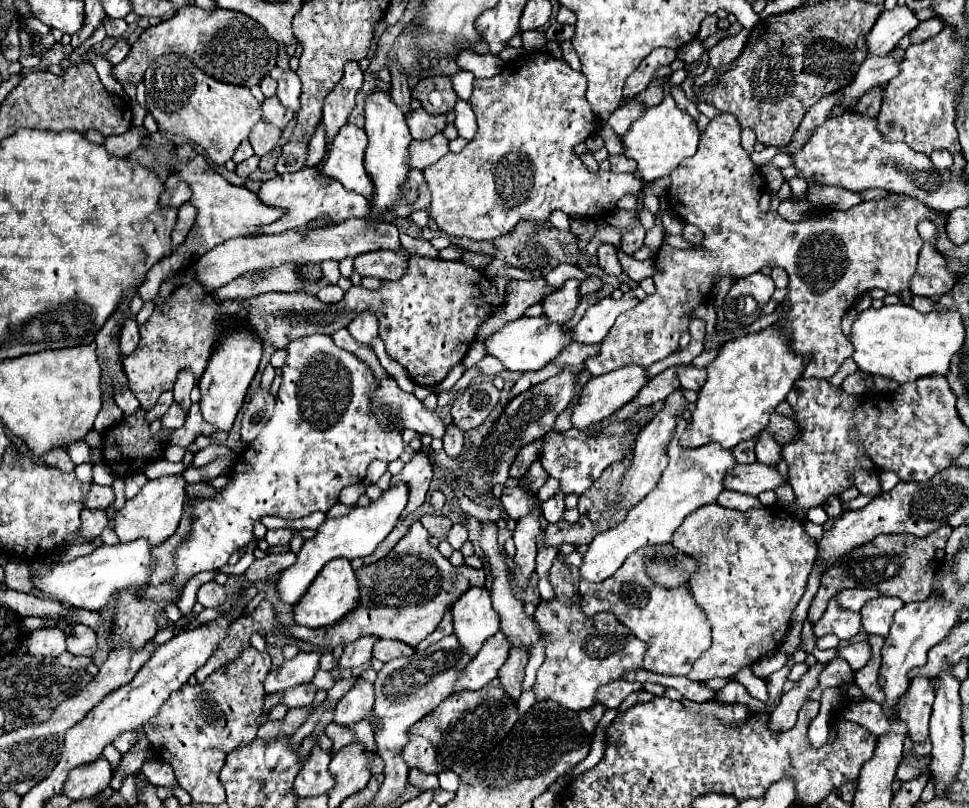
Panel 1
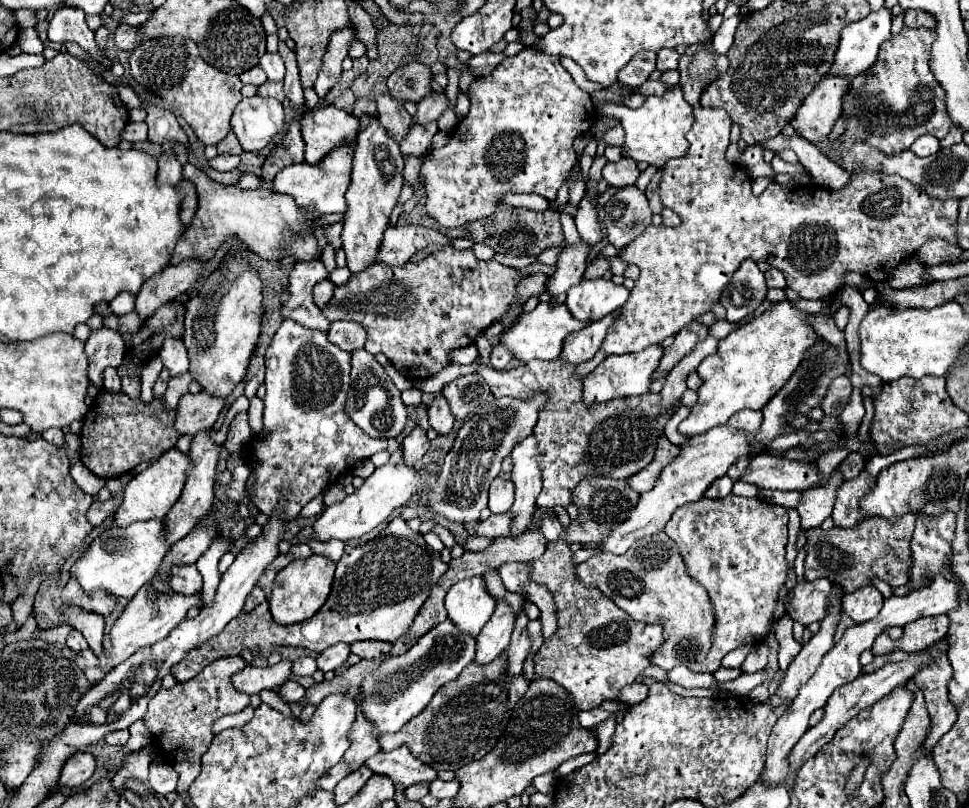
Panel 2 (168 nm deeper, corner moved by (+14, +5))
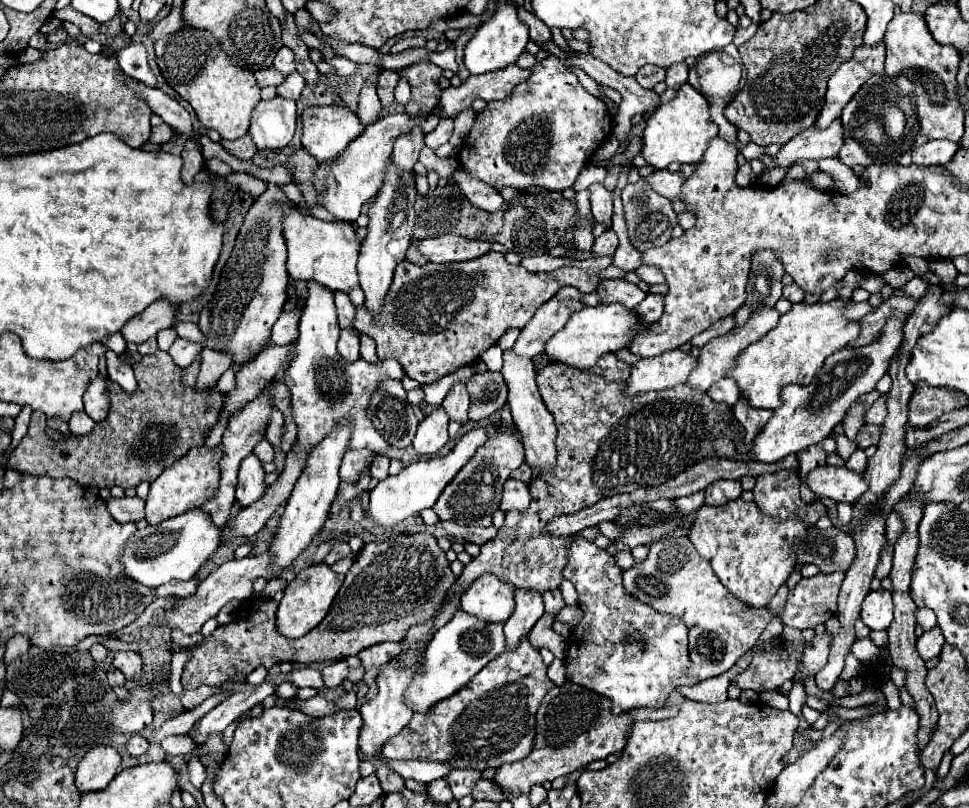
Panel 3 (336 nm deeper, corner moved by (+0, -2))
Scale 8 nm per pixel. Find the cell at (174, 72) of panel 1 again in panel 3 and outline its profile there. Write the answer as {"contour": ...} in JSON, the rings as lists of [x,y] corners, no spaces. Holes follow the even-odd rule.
{"contour":[[[185,27],[159,39],[155,43],[155,55],[169,87],[189,101],[205,129],[219,131],[223,139],[239,139],[247,133],[251,111],[261,101],[257,79],[253,71],[233,65],[221,43],[209,31]]]}

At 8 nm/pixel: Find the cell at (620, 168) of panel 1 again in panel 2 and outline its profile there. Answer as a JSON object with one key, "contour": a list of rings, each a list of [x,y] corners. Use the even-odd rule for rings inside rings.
{"contour":[[[621,158],[619,162],[607,162],[603,168],[603,178],[609,182],[609,186],[629,186],[635,184],[635,180],[639,178],[639,170],[635,160],[631,158]]]}

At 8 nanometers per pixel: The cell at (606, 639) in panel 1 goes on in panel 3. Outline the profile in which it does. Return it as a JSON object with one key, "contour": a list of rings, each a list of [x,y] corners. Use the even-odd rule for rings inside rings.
{"contour":[[[581,535],[571,537],[571,547],[567,551],[567,557],[569,561],[563,569],[563,577],[575,585],[579,595],[579,607],[585,613],[585,617],[571,631],[569,637],[569,649],[565,657],[569,681],[609,697],[613,701],[615,715],[637,707],[663,707],[669,695],[677,687],[699,683],[695,677],[687,677],[685,673],[691,667],[691,659],[687,649],[687,627],[681,617],[659,613],[647,603],[641,603],[639,599],[629,595],[623,587],[623,579],[621,579],[623,571],[617,565],[615,557],[595,547],[593,543],[585,541]]]}

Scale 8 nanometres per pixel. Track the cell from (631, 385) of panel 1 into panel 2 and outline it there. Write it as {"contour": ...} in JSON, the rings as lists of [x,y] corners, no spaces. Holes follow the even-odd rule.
{"contour":[[[661,346],[645,348],[643,352],[637,354],[621,354],[621,356],[607,356],[591,374],[583,378],[583,404],[593,406],[599,402],[609,402],[615,398],[625,398],[625,396],[641,396],[649,392],[651,386],[651,372],[657,368],[659,360],[663,356]]]}

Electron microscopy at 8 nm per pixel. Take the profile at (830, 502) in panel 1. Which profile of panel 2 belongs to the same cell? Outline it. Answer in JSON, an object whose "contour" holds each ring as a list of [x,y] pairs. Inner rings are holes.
{"contour":[[[837,446],[837,448],[821,454],[819,460],[817,460],[817,468],[819,468],[819,474],[821,474],[821,482],[815,484],[815,486],[825,486],[827,480],[829,480],[829,476],[831,476],[831,472],[833,472],[833,470],[839,466],[839,462],[843,462],[849,454],[851,454],[851,450],[845,450],[845,446]]]}

